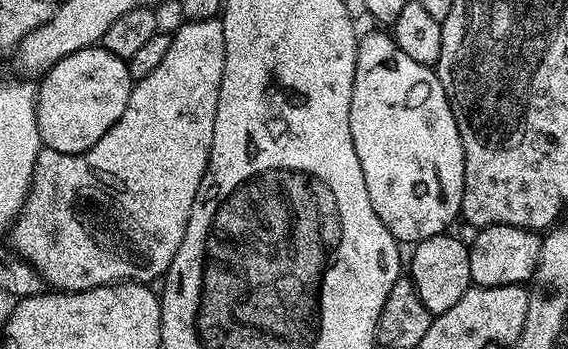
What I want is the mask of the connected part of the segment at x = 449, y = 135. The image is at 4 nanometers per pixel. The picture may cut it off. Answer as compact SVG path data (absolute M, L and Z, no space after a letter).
M386 31L370 33L358 42L356 55L356 73L352 79L352 103L348 111L348 123L352 131L352 147L356 147L356 159L360 159L360 171L364 171L364 187L368 187L368 199L372 199L372 207L376 207L376 215L388 227L388 231L399 243L417 243L435 237L437 233L446 232L446 228L453 221L458 220L462 211L462 196L464 195L464 147L460 139L460 131L456 127L456 119L452 115L452 107L444 95L444 87L440 83L437 72L431 66L416 63L400 51L393 36Z

